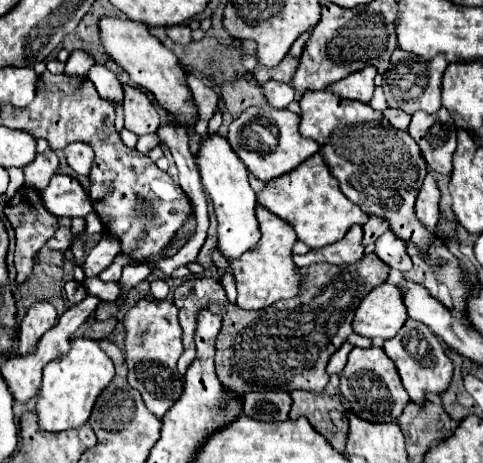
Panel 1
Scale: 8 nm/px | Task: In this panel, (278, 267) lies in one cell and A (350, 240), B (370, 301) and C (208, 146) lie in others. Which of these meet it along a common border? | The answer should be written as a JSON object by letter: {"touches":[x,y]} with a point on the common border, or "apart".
{"A":{"touches":[293,260]},"B":"apart","C":{"touches":[259,238]}}

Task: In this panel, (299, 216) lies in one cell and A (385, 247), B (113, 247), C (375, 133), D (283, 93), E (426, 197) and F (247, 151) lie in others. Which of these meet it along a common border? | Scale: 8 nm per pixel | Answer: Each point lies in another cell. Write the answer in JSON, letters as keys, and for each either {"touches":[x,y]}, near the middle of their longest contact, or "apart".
{"A":"apart","B":"apart","C":{"touches":[339,186]},"D":"apart","E":"apart","F":{"touches":[292,170]}}

